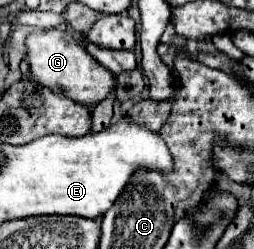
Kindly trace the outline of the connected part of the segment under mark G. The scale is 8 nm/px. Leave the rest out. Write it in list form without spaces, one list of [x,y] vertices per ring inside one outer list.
[[[41,31],[41,33],[31,33],[25,39],[27,47],[27,63],[31,69],[33,79],[51,89],[55,95],[63,95],[71,101],[83,103],[83,105],[97,105],[107,97],[107,93],[113,89],[113,75],[105,71],[75,37],[71,37],[67,31]]]

